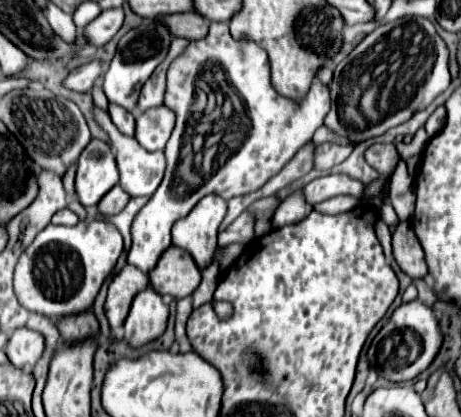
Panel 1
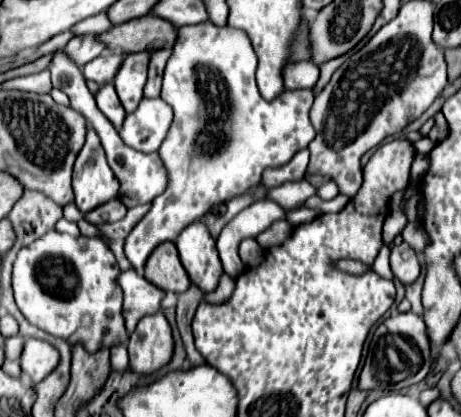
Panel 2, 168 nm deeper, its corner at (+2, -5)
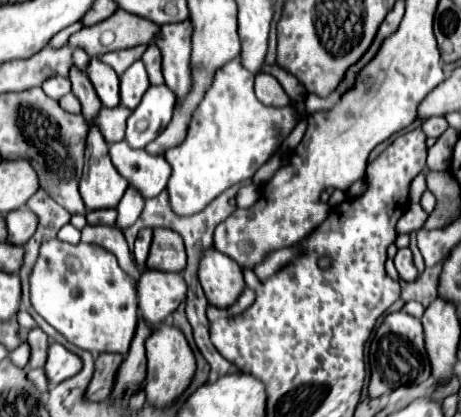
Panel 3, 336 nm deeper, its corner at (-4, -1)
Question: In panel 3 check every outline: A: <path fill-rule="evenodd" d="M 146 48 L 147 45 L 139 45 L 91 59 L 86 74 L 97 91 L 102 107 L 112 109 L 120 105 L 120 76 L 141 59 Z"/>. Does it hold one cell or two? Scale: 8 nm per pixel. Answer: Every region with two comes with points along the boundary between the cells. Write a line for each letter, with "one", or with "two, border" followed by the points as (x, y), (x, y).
A: two, border (99, 58), (101, 62), (109, 66), (119, 77)

